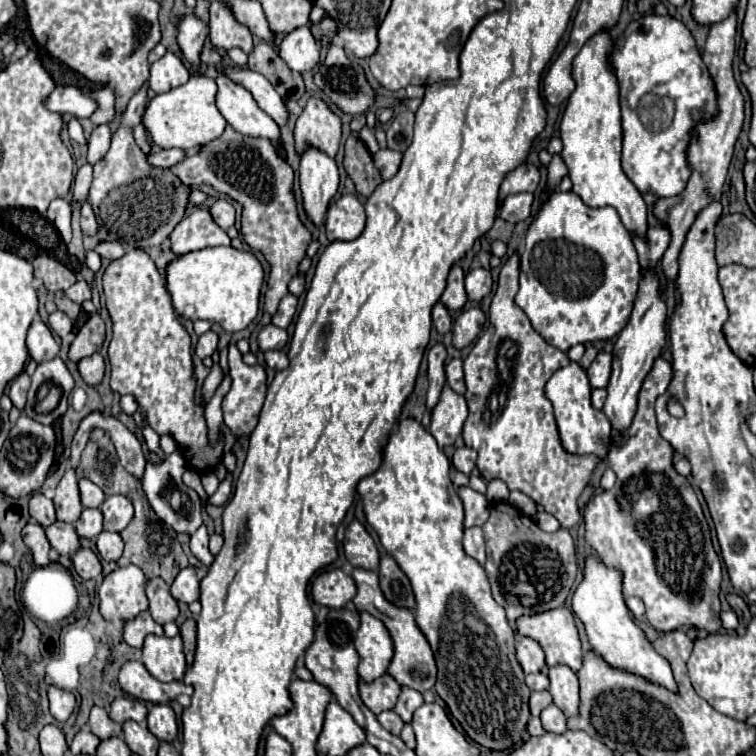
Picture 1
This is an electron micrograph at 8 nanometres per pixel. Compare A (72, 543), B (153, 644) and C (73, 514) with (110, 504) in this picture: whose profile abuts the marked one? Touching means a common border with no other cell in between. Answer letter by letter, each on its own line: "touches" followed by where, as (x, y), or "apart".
A: apart
B: apart
C: apart

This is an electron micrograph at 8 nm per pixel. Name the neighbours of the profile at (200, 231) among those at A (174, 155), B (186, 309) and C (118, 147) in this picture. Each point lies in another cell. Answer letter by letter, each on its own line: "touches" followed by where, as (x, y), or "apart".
A: apart
B: touches (202, 248)
C: touches (177, 224)

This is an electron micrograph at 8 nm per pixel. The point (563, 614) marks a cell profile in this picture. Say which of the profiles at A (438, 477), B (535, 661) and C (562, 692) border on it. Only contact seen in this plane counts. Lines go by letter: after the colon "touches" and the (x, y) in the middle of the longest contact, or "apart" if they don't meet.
A: touches (513, 630)
B: touches (538, 644)
C: touches (564, 665)

